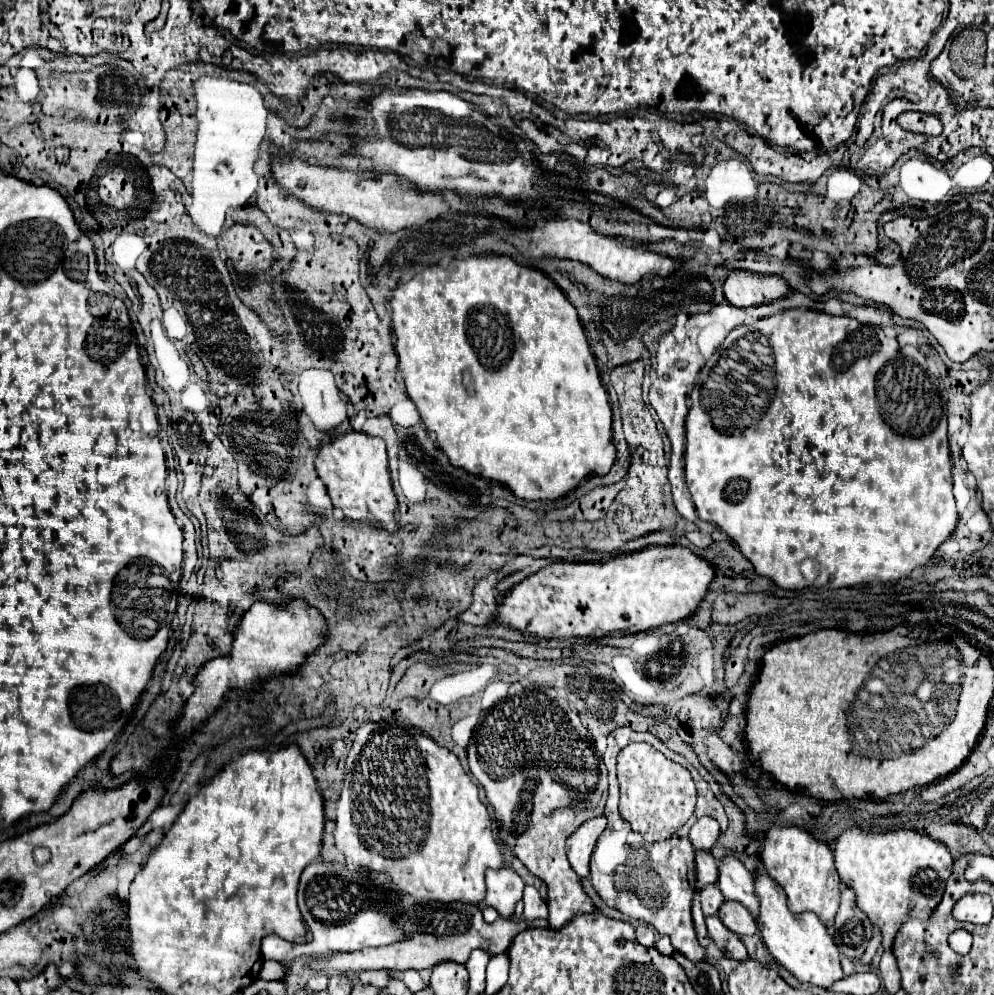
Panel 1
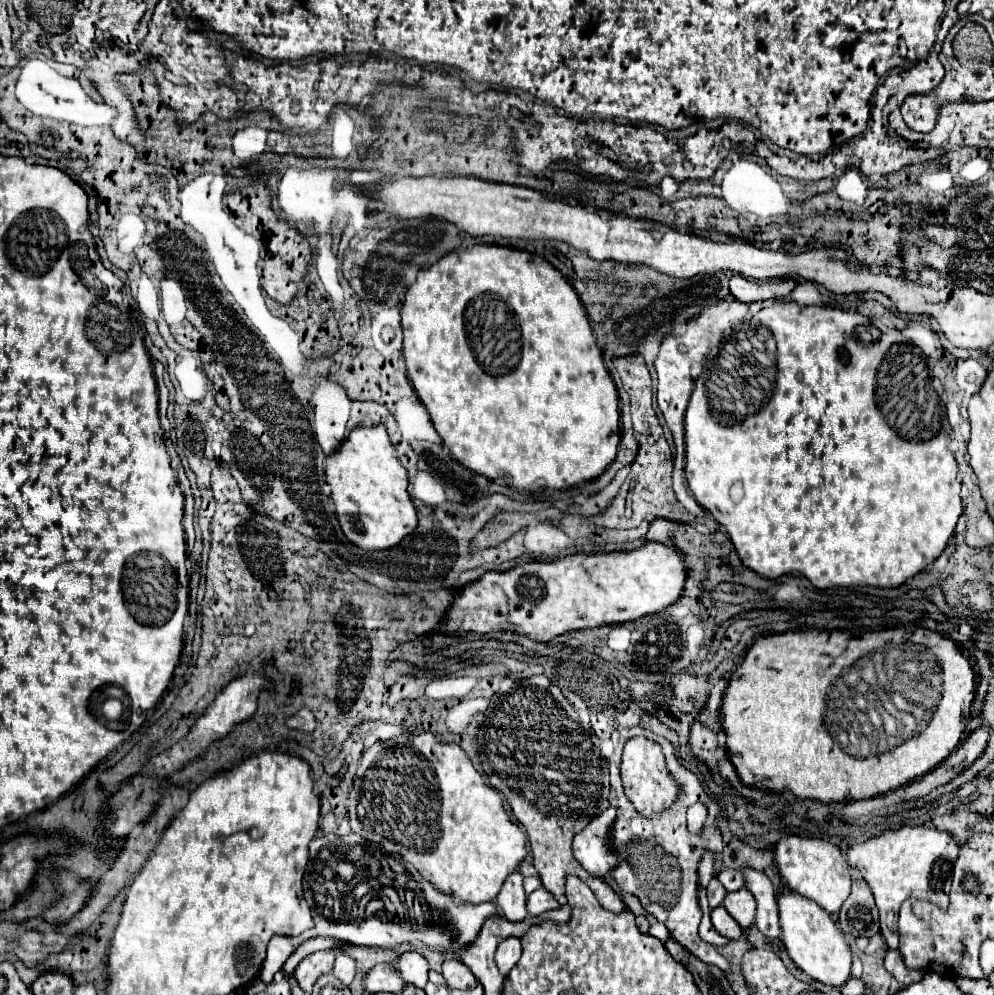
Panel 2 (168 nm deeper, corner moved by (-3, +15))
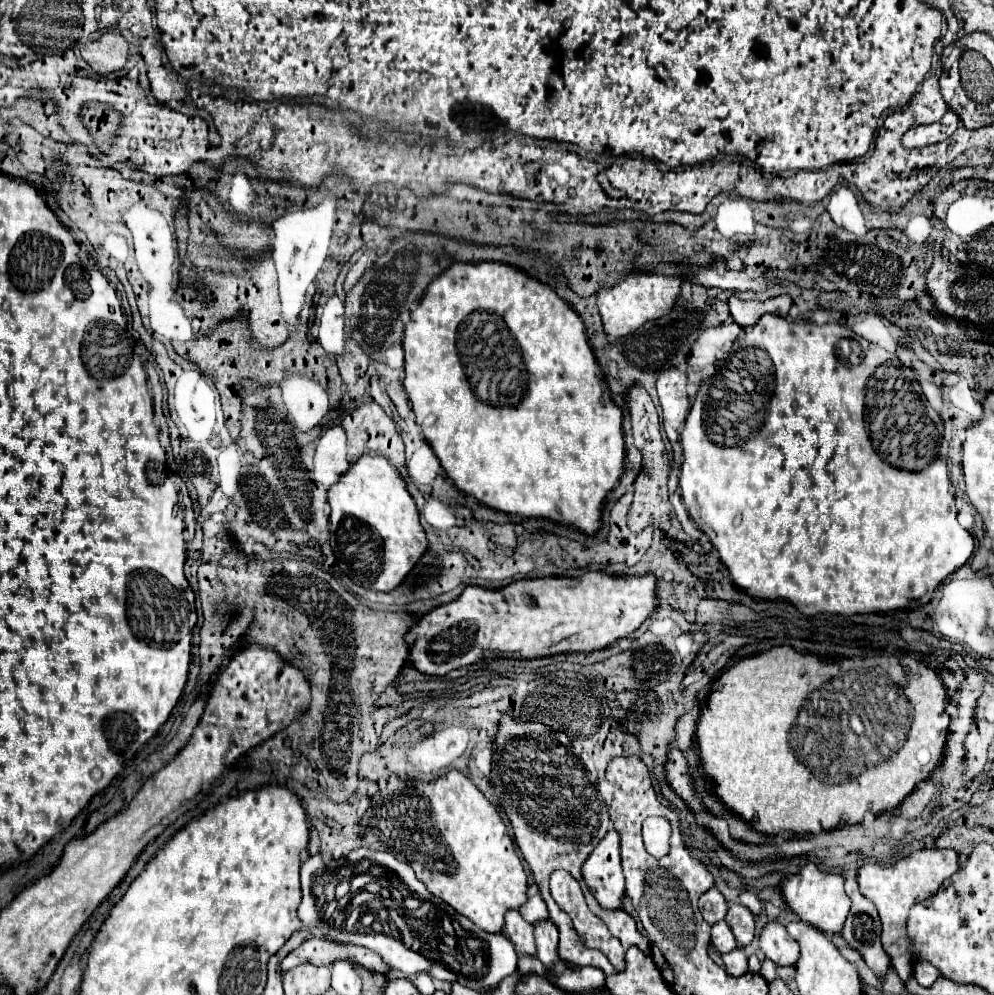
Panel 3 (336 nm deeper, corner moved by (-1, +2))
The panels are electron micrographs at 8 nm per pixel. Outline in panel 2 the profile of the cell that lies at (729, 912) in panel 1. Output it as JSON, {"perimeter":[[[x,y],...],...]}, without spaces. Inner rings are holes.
{"perimeter":[[[738,889],[734,893],[728,893],[724,899],[724,907],[738,921],[742,929],[748,929],[754,923],[756,901],[748,889]]]}

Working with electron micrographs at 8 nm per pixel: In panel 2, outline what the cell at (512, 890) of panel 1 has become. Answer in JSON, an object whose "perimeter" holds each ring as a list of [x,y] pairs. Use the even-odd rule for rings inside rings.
{"perimeter":[[[518,871],[512,873],[504,881],[504,885],[496,897],[496,905],[508,921],[524,921],[528,917],[526,895],[522,889],[522,875]]]}

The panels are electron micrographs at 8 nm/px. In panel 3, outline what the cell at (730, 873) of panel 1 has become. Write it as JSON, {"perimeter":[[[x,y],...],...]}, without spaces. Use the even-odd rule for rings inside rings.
{"perimeter":[[[768,920],[758,936],[760,950],[764,952],[766,958],[770,958],[774,964],[780,966],[790,966],[796,964],[800,948],[798,942],[790,938],[786,928],[778,920]]]}

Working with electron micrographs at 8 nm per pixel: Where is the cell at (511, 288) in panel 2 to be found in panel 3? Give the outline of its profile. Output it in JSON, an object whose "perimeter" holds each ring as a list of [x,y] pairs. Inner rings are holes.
{"perimeter":[[[452,262],[434,282],[412,310],[412,318],[404,328],[404,388],[412,402],[416,422],[420,424],[426,442],[434,448],[444,472],[454,484],[472,494],[478,502],[502,510],[508,514],[520,514],[528,518],[550,518],[560,524],[574,526],[586,534],[594,534],[600,528],[602,500],[608,490],[614,488],[624,468],[624,436],[622,436],[622,412],[614,404],[604,374],[594,358],[594,352],[584,334],[582,318],[566,304],[550,286],[538,282],[526,272],[504,262]]]}

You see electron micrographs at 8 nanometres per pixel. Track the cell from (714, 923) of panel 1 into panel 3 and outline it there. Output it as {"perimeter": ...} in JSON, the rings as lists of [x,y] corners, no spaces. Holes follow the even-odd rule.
{"perimeter":[[[722,920],[722,922],[716,922],[716,924],[712,926],[712,940],[710,940],[710,944],[712,944],[720,954],[726,954],[726,952],[732,952],[732,950],[738,948],[734,934],[732,934],[730,926],[728,926],[724,920]]]}

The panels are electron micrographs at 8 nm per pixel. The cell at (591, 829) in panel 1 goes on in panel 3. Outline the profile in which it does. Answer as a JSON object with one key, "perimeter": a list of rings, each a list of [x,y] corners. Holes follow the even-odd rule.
{"perimeter":[[[608,830],[602,842],[590,852],[582,864],[582,874],[588,890],[602,908],[620,908],[624,876],[620,866],[620,836],[616,830]]]}

